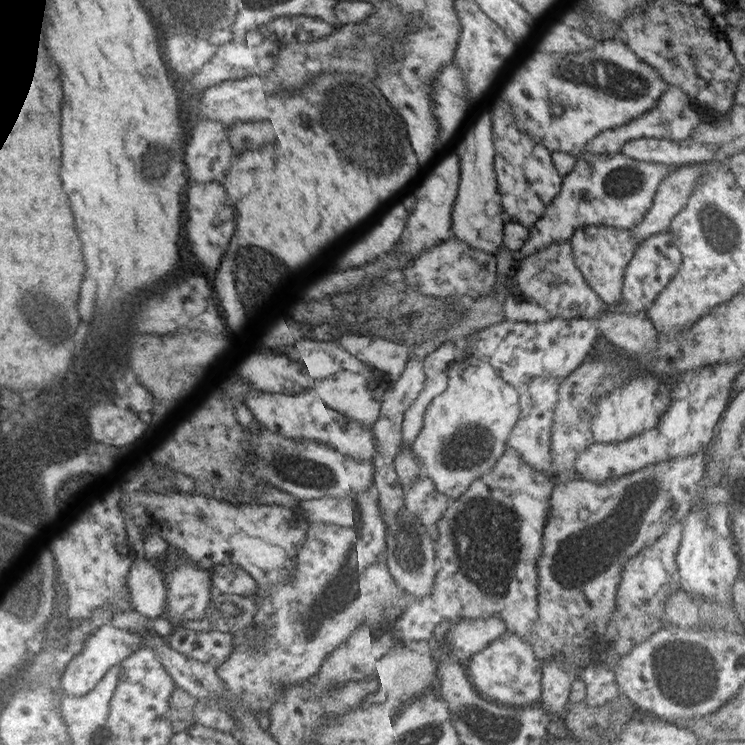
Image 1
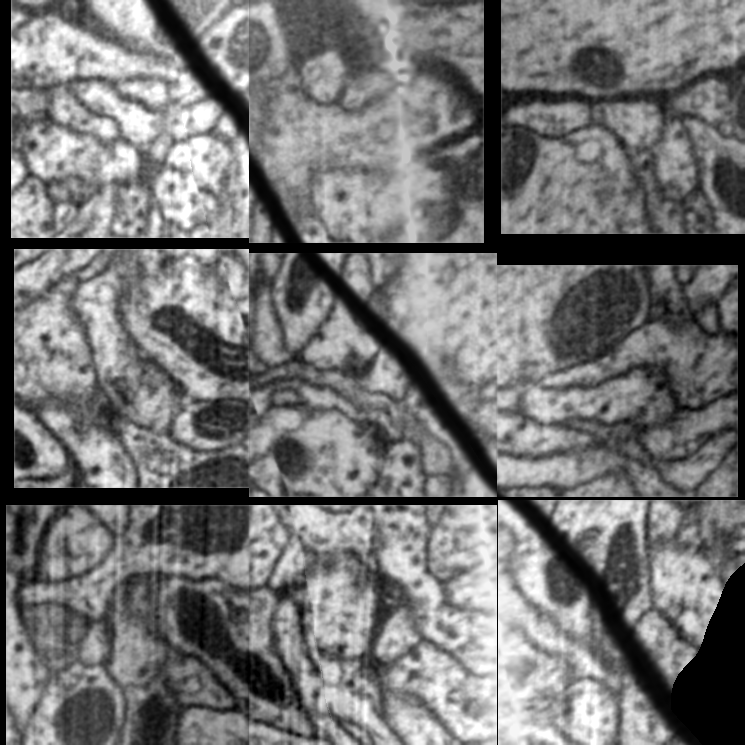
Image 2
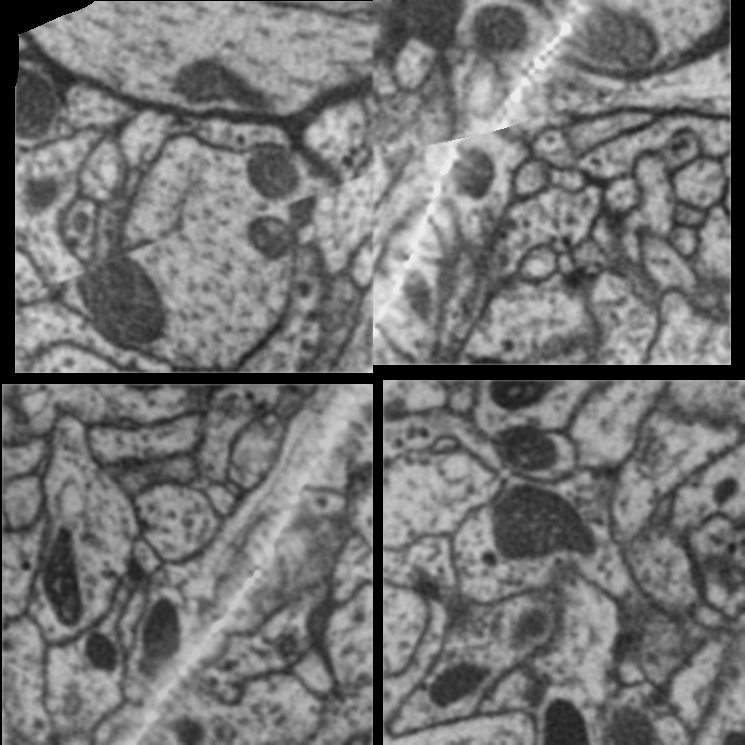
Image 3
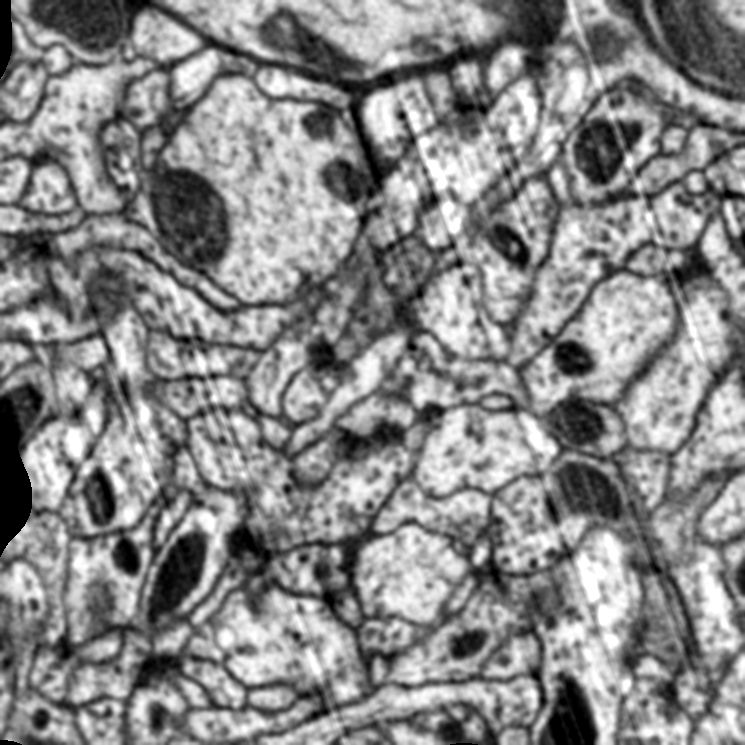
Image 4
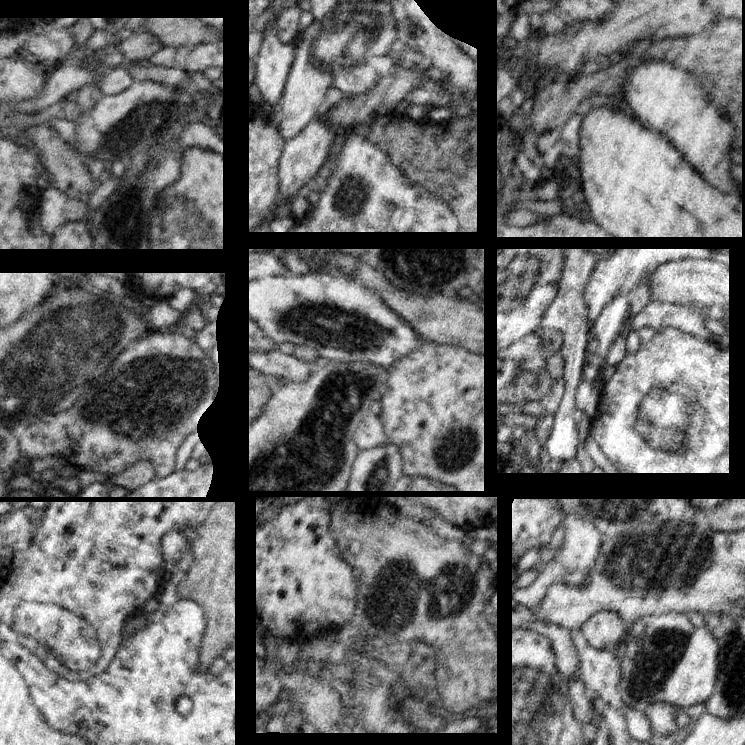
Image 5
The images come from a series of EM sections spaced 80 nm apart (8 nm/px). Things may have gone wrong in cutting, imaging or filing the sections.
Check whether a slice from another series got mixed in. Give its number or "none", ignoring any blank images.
5

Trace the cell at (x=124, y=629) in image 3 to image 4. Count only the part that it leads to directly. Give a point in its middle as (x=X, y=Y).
(x=169, y=519)

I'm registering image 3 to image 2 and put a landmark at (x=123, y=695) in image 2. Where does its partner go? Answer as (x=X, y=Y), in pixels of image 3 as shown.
(x=597, y=703)

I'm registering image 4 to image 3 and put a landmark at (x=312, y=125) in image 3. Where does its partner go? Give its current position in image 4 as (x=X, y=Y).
(x=372, y=87)

